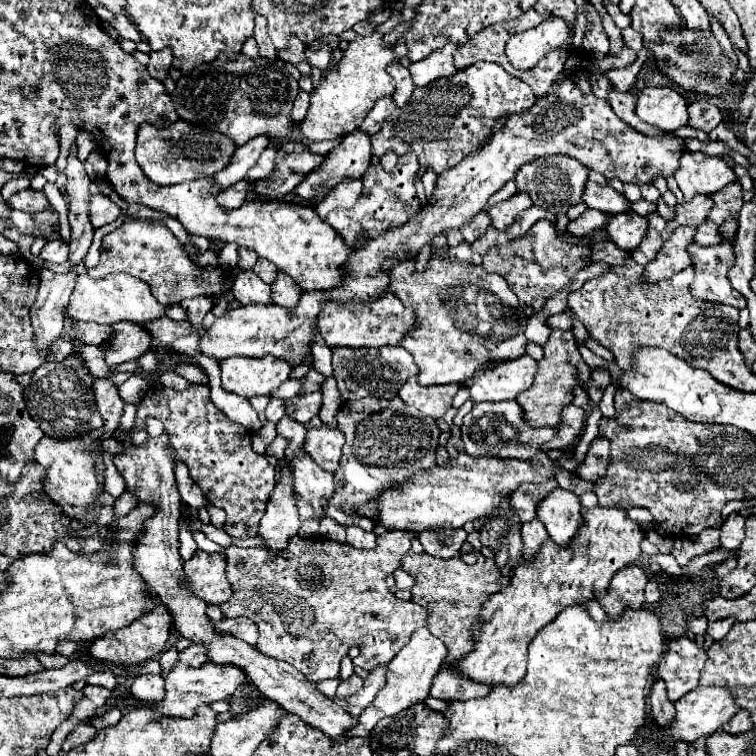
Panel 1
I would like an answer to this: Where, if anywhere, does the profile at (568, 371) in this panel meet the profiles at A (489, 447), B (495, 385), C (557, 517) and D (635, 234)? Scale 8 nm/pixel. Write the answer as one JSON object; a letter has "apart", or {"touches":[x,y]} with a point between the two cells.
{"A":{"touches":[531,424]},"B":{"touches":[532,381]},"C":"apart","D":"apart"}

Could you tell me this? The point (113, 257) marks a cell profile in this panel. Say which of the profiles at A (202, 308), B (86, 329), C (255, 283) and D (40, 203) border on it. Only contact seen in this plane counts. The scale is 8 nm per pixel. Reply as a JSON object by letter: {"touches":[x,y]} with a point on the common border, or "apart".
{"A":{"touches":[195,296]},"B":"apart","C":{"touches":[231,279]},"D":"apart"}

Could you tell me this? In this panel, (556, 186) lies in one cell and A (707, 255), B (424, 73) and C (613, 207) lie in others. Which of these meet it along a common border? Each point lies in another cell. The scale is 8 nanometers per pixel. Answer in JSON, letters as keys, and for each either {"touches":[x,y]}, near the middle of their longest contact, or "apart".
{"A":"apart","B":"apart","C":{"touches":[584,191]}}

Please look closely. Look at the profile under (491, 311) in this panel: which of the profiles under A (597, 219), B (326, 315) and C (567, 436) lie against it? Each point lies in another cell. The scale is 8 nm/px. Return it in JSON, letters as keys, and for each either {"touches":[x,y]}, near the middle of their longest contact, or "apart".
{"A":"apart","B":{"touches":[411,309]},"C":"apart"}

